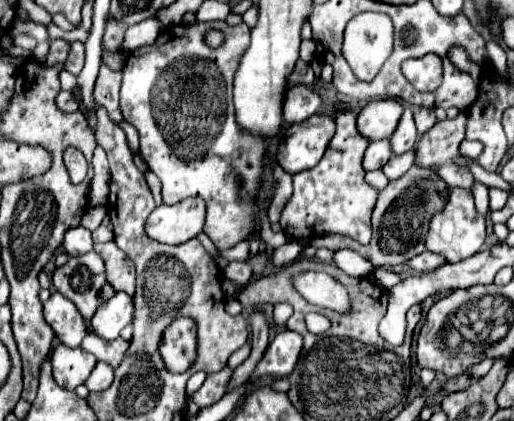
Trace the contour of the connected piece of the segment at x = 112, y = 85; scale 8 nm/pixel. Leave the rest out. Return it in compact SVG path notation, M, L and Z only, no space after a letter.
M102 64L96 80L96 88L94 88L94 98L96 98L96 104L104 106L108 110L108 116L118 124L124 120L120 110L120 86L122 86L122 74Z

